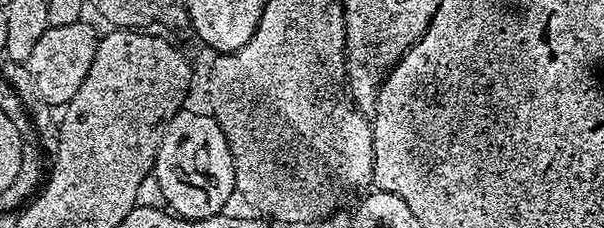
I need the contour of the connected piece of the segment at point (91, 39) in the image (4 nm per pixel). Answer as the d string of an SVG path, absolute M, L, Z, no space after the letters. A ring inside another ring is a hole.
M82 20L75 24L66 24L63 28L50 26L31 51L27 65L39 96L49 107L65 107L75 96L75 92L79 92L79 84L87 80L87 72L91 72L91 60L95 60L99 34L87 23L88 21Z

